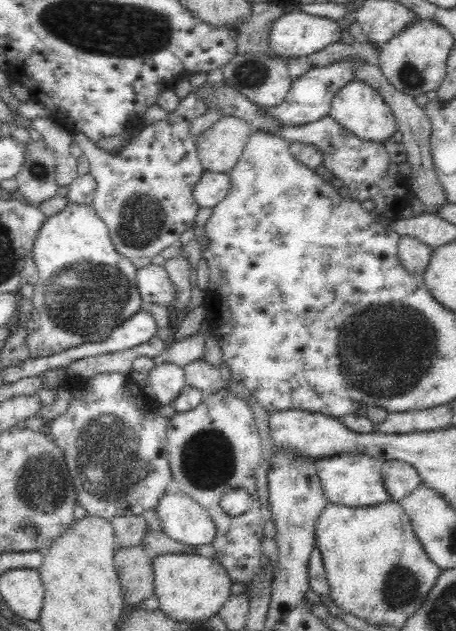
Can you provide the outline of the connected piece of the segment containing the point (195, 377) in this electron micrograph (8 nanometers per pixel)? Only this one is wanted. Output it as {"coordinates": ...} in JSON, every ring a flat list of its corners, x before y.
{"coordinates":[[195,359,182,367,186,385,201,392,215,393,226,387,219,369,211,366,204,359]]}

